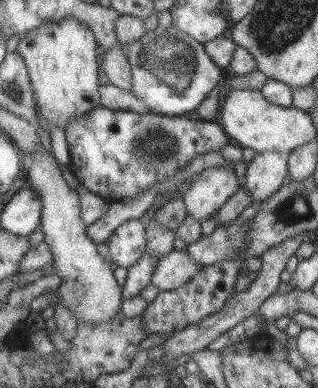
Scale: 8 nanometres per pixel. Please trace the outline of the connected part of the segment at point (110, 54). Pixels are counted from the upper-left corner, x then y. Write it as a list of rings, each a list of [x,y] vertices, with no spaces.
[[[116,43],[110,51],[104,53],[103,69],[109,84],[133,93],[131,64],[121,43]]]

